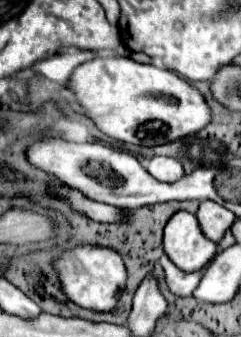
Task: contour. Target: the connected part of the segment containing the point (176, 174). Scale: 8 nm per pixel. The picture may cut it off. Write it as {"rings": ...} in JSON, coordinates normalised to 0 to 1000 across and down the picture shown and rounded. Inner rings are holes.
{"rings":[[[639,466],[614,490],[614,507],[664,537],[730,537],[763,525],[763,496],[722,466]]]}

